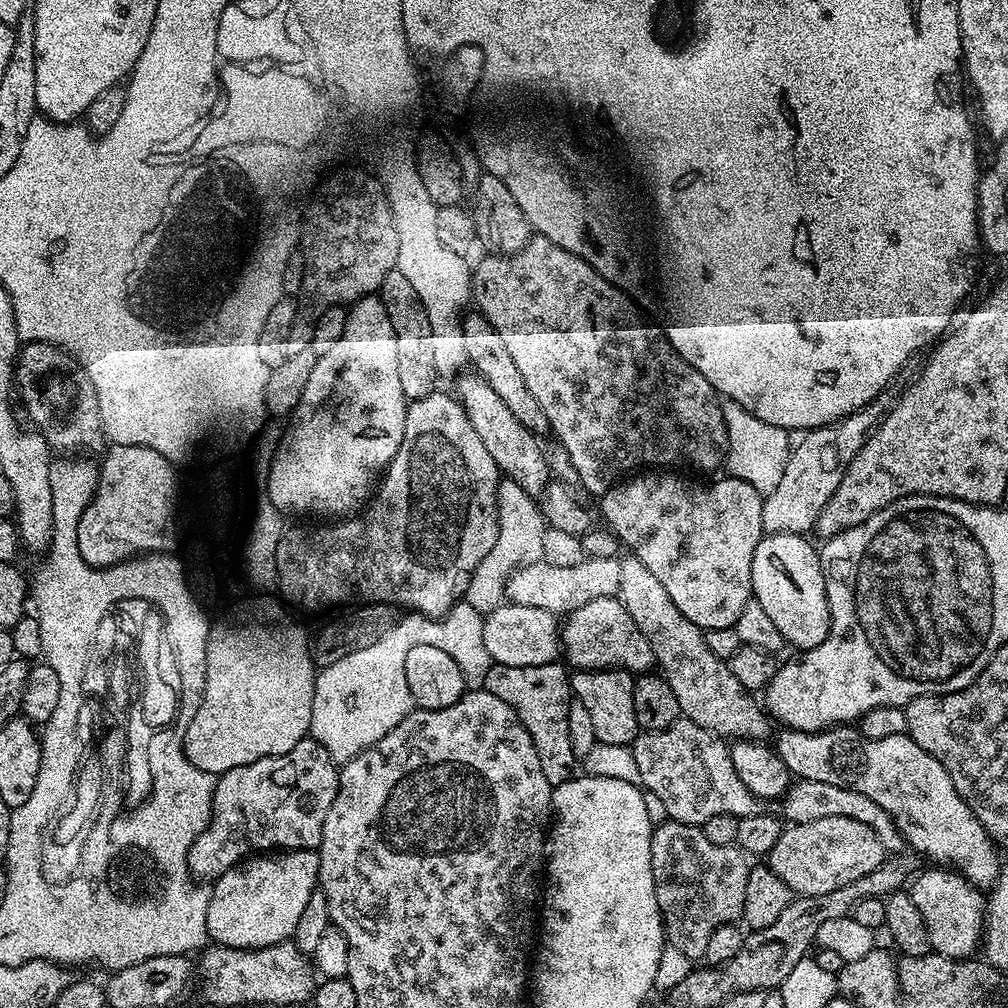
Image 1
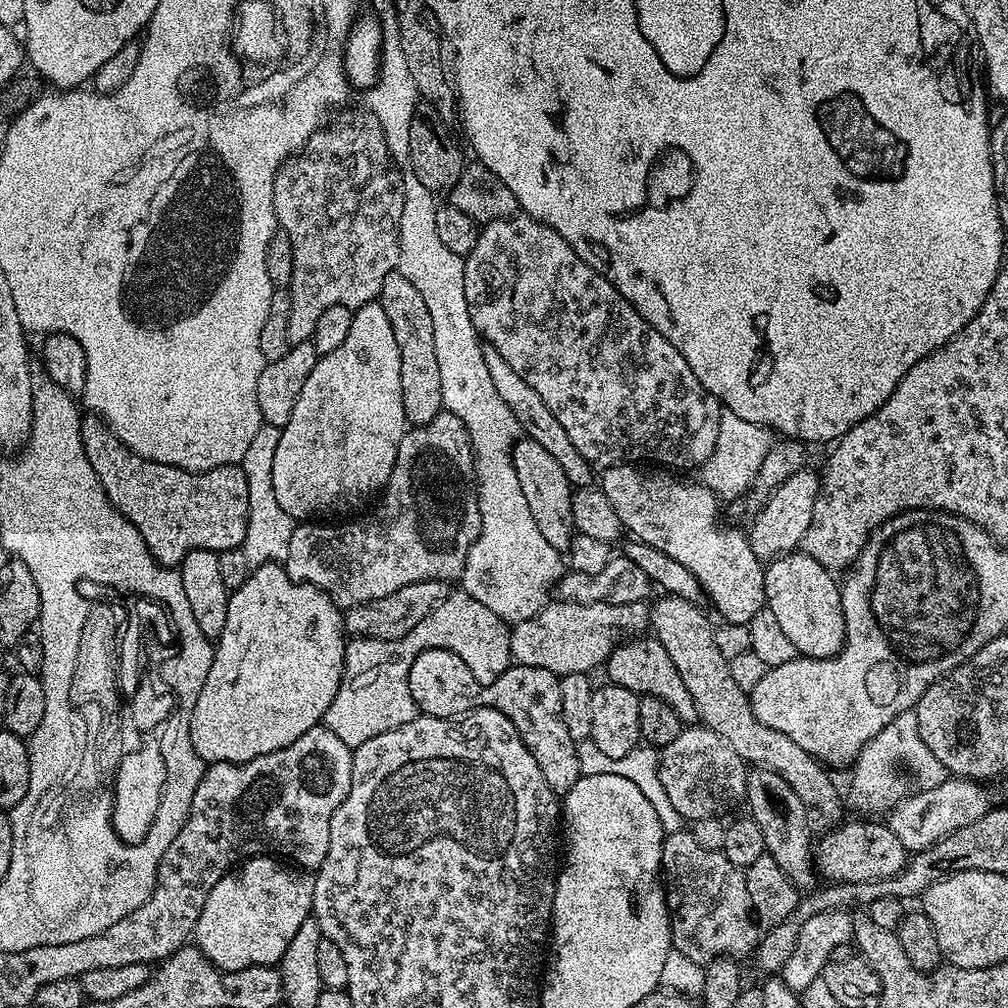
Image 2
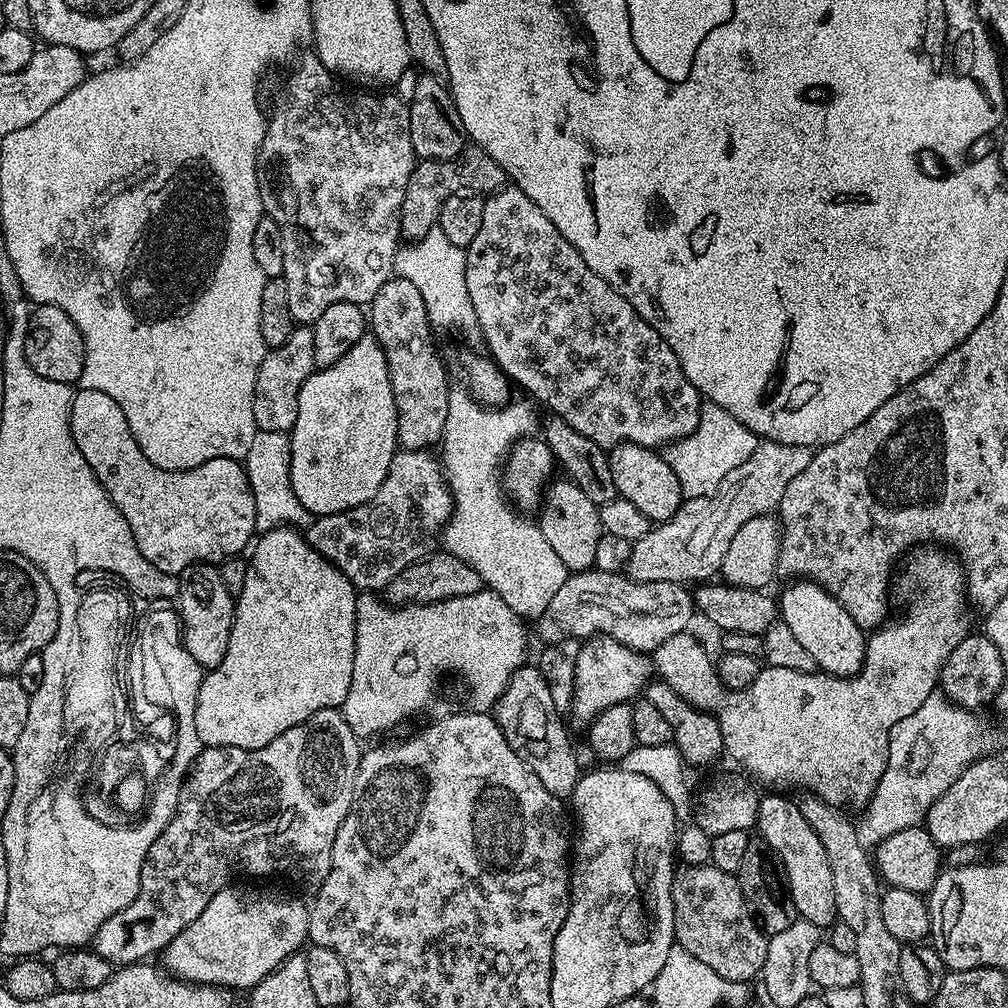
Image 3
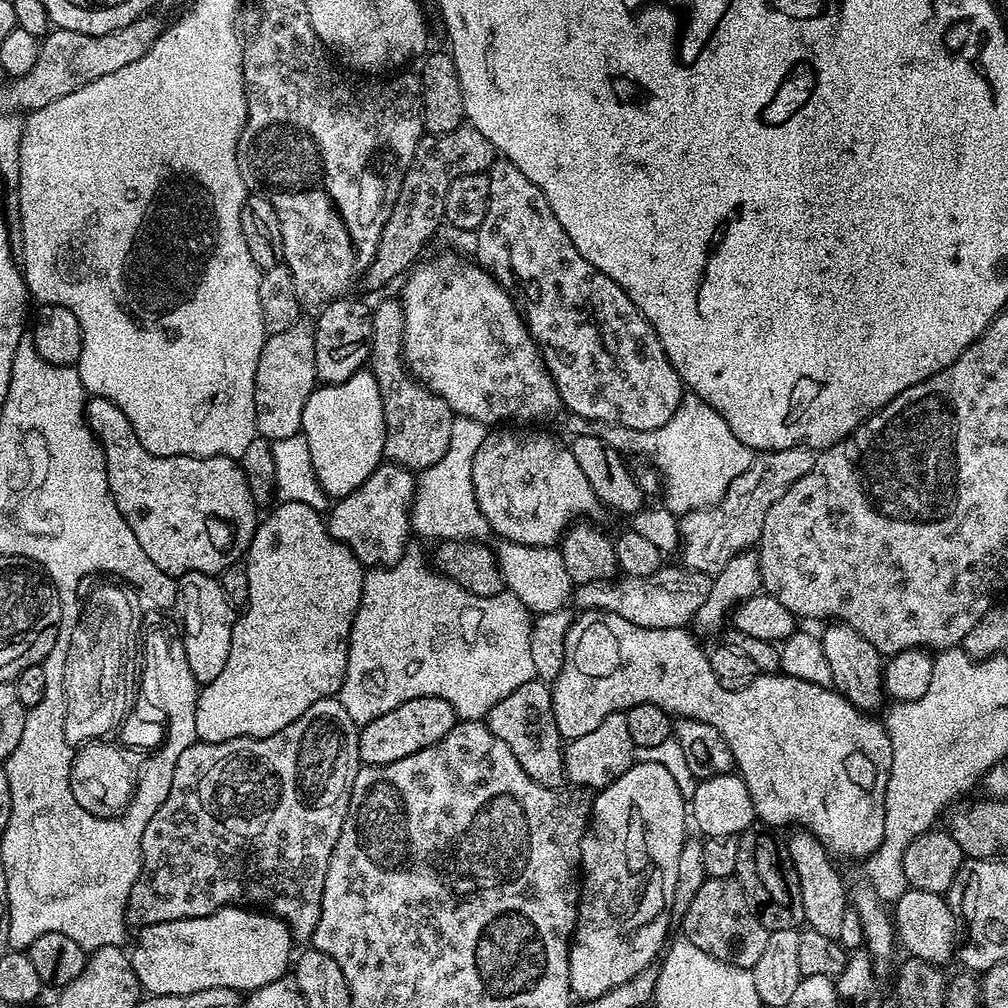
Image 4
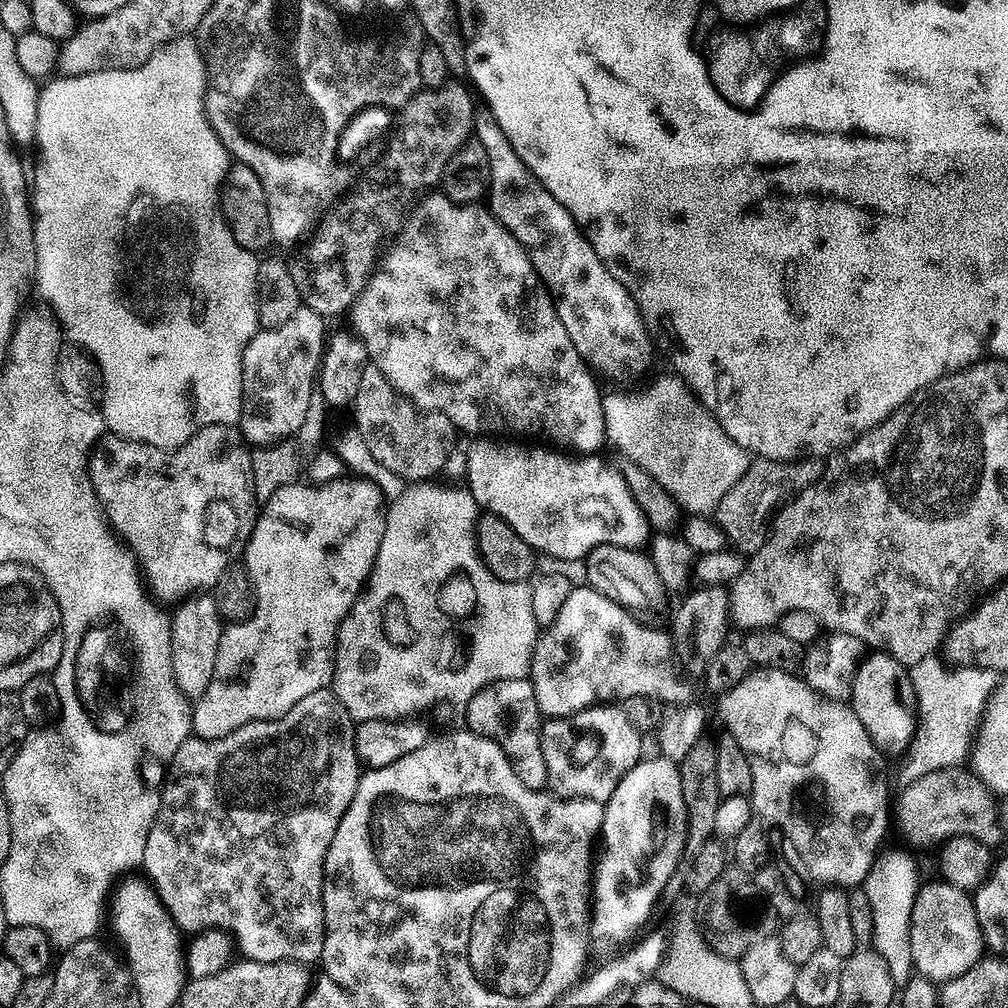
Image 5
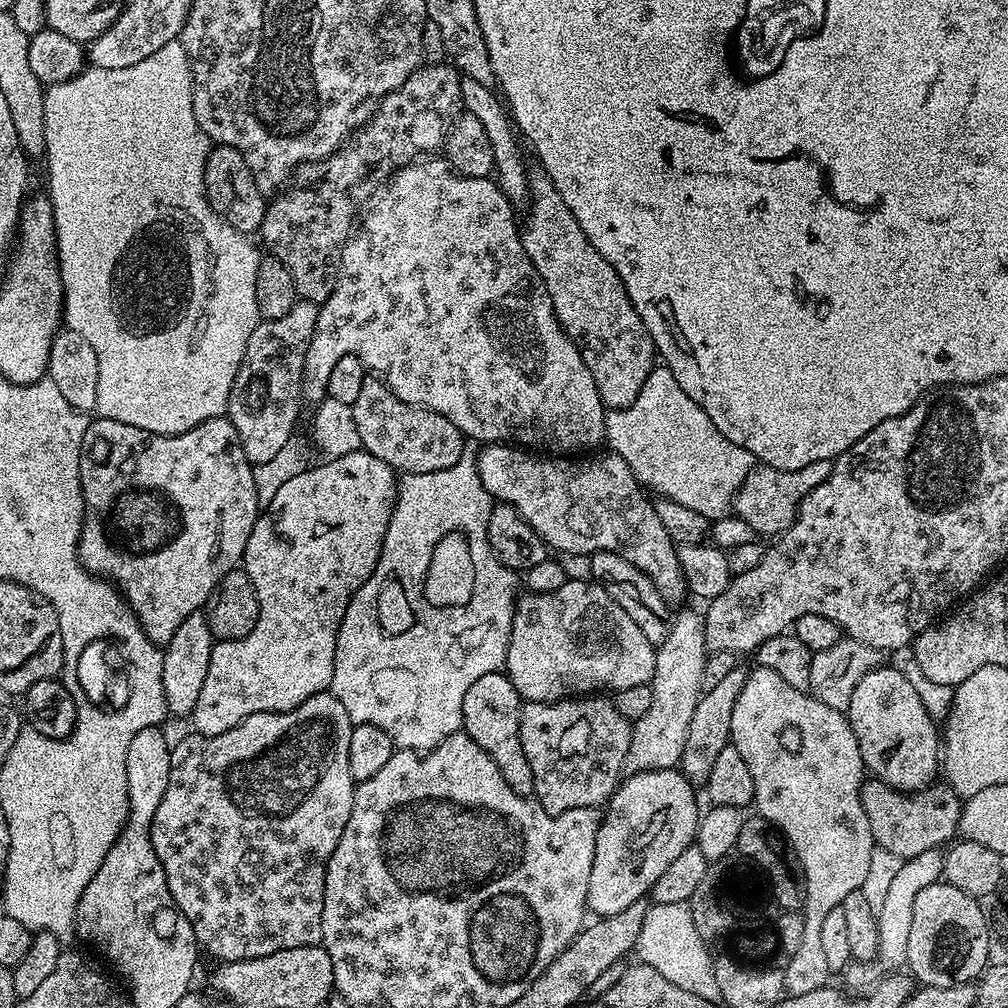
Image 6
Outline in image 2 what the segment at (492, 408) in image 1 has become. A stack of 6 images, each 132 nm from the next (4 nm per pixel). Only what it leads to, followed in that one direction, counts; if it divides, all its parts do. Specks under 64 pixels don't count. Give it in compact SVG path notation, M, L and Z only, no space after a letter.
M527 438L517 439L512 445L512 465L542 538L546 538L550 546L566 550L572 544L572 537L577 535L577 531L572 509L574 486L566 478L562 466L558 466L558 461L545 448L538 446L538 442Z

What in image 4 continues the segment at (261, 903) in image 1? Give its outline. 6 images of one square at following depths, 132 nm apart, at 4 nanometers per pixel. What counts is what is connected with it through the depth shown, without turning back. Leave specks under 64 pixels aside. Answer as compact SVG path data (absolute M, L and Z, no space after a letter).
M248 906L220 908L214 914L202 918L143 925L139 929L140 937L137 938L136 945L130 948L132 969L141 989L153 996L194 994L198 990L211 988L232 988L235 992L247 994L285 976L294 956L292 931L279 916L271 915L264 910L244 907Z

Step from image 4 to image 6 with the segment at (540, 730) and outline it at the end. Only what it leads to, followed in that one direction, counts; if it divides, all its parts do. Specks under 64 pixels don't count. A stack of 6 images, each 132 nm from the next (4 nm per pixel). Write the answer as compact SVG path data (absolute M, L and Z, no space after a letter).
M503 671L482 674L470 690L466 690L466 698L462 698L462 731L474 738L490 758L494 758L494 766L506 778L506 786L514 790L514 794L531 797L534 793L534 774L530 770L530 762L526 762L526 754L522 751L520 737L520 709L522 701L518 690L510 682L510 678Z

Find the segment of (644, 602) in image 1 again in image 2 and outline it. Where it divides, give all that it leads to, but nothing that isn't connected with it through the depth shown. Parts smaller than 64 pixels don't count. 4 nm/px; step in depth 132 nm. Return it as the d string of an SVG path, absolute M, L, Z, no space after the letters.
M664 594L659 598L661 600L651 601L650 604L648 614L650 632L659 644L666 646L666 654L670 654L678 674L682 674L682 682L686 682L686 690L690 690L690 698L694 698L694 706L700 715L699 723L703 727L714 730L714 734L718 734L721 740L730 742L730 746L734 746L734 751L744 759L745 765L759 765L759 767L774 770L774 774L783 778L790 785L790 790L794 790L794 794L798 794L805 809L811 810L813 813L816 811L824 820L839 821L843 817L840 815L846 812L846 804L842 799L842 792L836 789L836 784L832 781L831 774L828 773L831 771L815 756L802 750L802 746L798 746L798 742L786 738L786 734L778 734L778 730L770 730L770 726L766 726L766 722L758 722L752 709L749 693L742 691L738 682L734 682L734 678L730 678L729 661L718 651L718 645L714 642L714 624L708 621L707 614L702 610L703 607L700 604L686 602L677 596Z

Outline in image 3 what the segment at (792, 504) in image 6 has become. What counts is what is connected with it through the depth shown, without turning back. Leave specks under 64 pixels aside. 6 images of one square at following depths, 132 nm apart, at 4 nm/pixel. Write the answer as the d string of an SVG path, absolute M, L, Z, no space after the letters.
M766 440L757 443L754 454L742 462L742 466L734 466L726 478L716 487L711 496L694 496L685 499L680 508L669 520L657 523L649 527L648 533L643 538L635 541L632 546L632 553L626 565L626 575L629 580L641 584L642 582L674 582L685 586L695 585L697 582L708 582L719 573L722 566L722 558L726 554L734 534L750 518L767 516L775 513L782 502L782 494L786 494L786 486L810 466L810 458L813 449L806 446L794 446L793 444L779 444L773 440Z

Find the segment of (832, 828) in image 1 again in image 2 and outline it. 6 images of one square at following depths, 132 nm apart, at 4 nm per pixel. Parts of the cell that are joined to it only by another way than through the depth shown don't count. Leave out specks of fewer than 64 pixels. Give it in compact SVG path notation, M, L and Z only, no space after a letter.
M852 818L849 824L840 822L833 832L817 839L814 844L814 863L816 871L825 881L837 884L861 884L885 880L901 872L908 865L910 853L894 835L887 823L876 818Z

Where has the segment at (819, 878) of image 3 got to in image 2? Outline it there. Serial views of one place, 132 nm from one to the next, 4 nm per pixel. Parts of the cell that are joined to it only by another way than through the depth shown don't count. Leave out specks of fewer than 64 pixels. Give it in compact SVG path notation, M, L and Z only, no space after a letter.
M756 766L748 773L746 808L752 820L762 826L765 853L772 856L778 866L782 866L782 874L786 874L786 878L790 878L797 889L815 889L818 873L814 863L814 835L808 829L809 813L798 794L794 794L790 785L778 774L774 774L774 770Z

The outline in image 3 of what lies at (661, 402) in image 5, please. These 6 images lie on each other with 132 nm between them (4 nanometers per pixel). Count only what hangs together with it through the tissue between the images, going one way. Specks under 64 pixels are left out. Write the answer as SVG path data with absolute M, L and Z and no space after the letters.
M707 402L700 405L700 421L698 426L686 438L675 440L667 445L666 459L670 470L678 477L680 489L685 497L703 496L705 498L715 492L716 487L734 470L734 466L742 466L750 454L754 454L758 437L754 435L734 414L726 414L722 406Z

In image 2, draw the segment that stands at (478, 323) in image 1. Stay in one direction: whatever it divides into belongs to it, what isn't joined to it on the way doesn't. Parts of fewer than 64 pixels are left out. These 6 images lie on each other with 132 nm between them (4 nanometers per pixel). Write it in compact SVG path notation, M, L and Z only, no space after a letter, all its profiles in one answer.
M484 344L483 347L486 370L490 370L494 388L498 390L498 394L506 402L506 406L510 406L510 414L514 414L521 433L527 439L538 442L538 446L545 448L558 461L558 466L562 466L566 478L573 486L576 488L589 487L593 483L594 469L586 462L586 458L582 458L582 454L578 454L574 442L570 442L570 434L566 434L566 430L562 430L562 422L558 422L558 418L554 418L554 414L550 414L550 410L546 410L546 402L542 402L541 396L527 382L522 382L522 378L518 374L514 374L514 366L510 366L510 362L506 362L506 358L502 358L502 354L498 354L498 350L494 350L494 346Z

